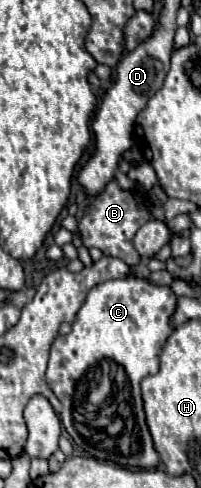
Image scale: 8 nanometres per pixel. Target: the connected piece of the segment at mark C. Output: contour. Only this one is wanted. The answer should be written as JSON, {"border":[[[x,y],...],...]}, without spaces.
{"border":[[[127,275],[123,279],[111,279],[93,287],[87,301],[79,309],[71,333],[61,335],[51,345],[51,357],[47,365],[47,385],[63,403],[61,423],[71,435],[71,439],[87,453],[97,459],[111,461],[127,469],[149,469],[159,465],[159,455],[153,447],[149,427],[145,423],[143,399],[141,399],[141,379],[155,375],[159,371],[159,355],[173,333],[171,317],[177,309],[177,295],[171,287],[159,287],[147,279]]]}

